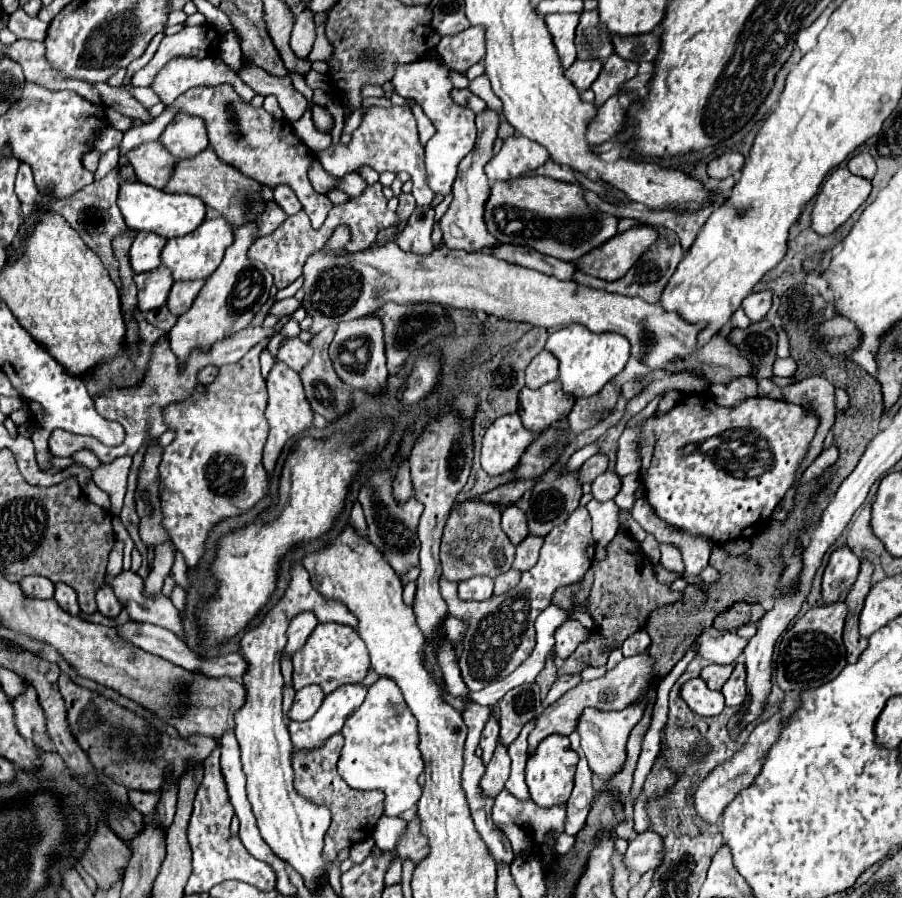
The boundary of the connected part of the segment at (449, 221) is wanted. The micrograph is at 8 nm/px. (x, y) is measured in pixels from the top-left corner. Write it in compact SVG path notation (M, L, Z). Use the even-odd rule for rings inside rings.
M489 108L487 112L477 114L475 122L477 122L477 144L475 144L475 150L471 150L471 154L467 154L467 158L463 158L463 162L459 164L459 174L457 174L457 180L453 184L453 202L449 204L449 210L439 220L439 228L443 232L445 246L467 250L467 252L485 250L487 246L495 246L497 244L497 240L491 238L491 234L487 234L487 228L483 226L483 202L485 202L485 198L489 194L489 188L491 188L491 184L487 184L487 176L483 172L483 166L493 156L491 148L493 148L493 140L497 138L499 116L497 116L497 112L493 112ZM453 230L461 230L461 236L453 234Z

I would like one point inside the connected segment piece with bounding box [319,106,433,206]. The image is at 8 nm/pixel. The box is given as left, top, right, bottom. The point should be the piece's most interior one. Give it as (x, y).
(387, 139)

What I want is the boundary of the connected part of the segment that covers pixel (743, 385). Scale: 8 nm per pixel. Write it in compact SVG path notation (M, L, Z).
M741 376L727 384L713 384L709 392L717 404L735 406L735 402L741 402L747 396L757 396L757 380L751 376Z

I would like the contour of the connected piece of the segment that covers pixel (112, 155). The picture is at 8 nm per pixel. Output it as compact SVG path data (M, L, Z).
M119 148L109 150L107 154L103 154L101 160L99 160L99 168L95 172L95 180L101 180L101 178L105 178L105 174L109 174L111 170L115 170L117 162L119 162Z

